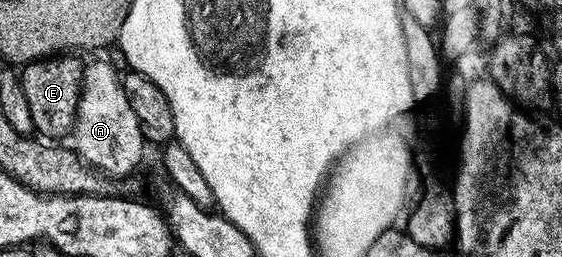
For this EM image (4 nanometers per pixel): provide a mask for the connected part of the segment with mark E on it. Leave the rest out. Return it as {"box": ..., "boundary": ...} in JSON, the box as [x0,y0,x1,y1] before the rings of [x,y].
{"box":[20,52,84,140],"boundary":[[[63,52],[52,58],[42,58],[38,62],[28,62],[21,67],[20,85],[28,99],[28,108],[32,112],[34,129],[39,135],[50,140],[62,140],[74,128],[74,114],[78,110],[78,95],[82,92],[84,62],[81,57]]]}

